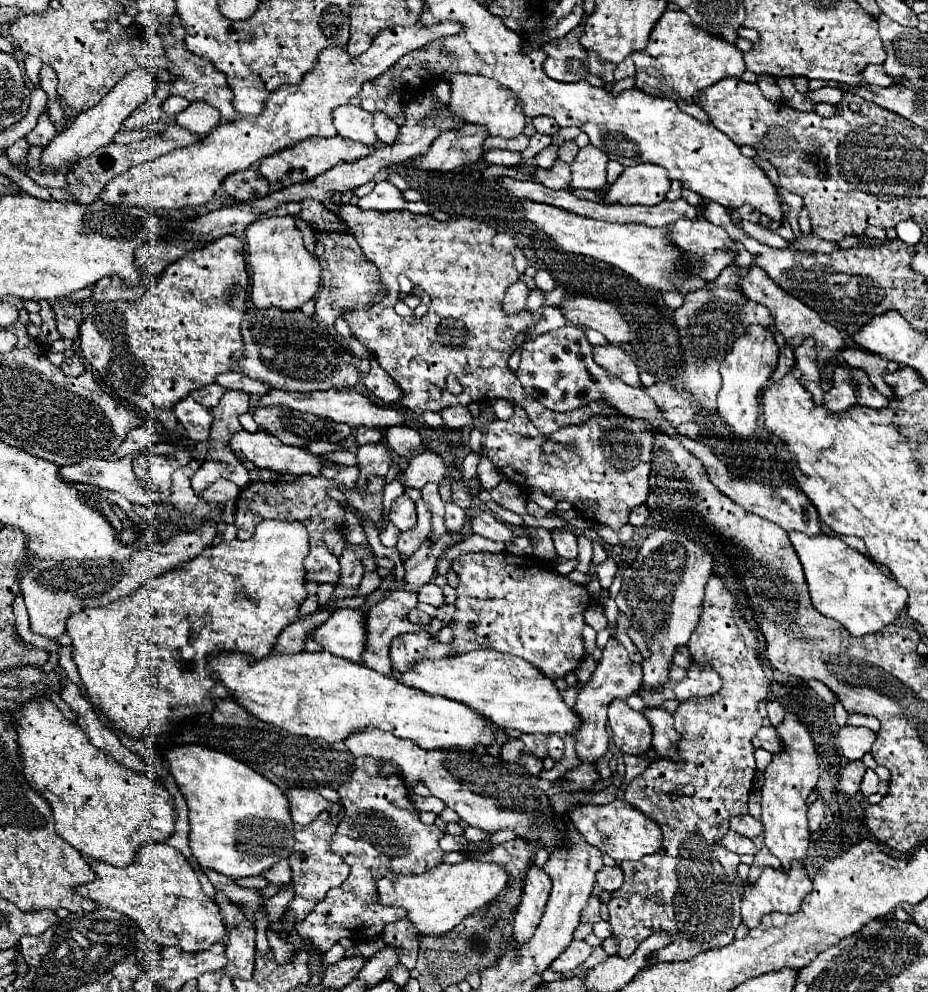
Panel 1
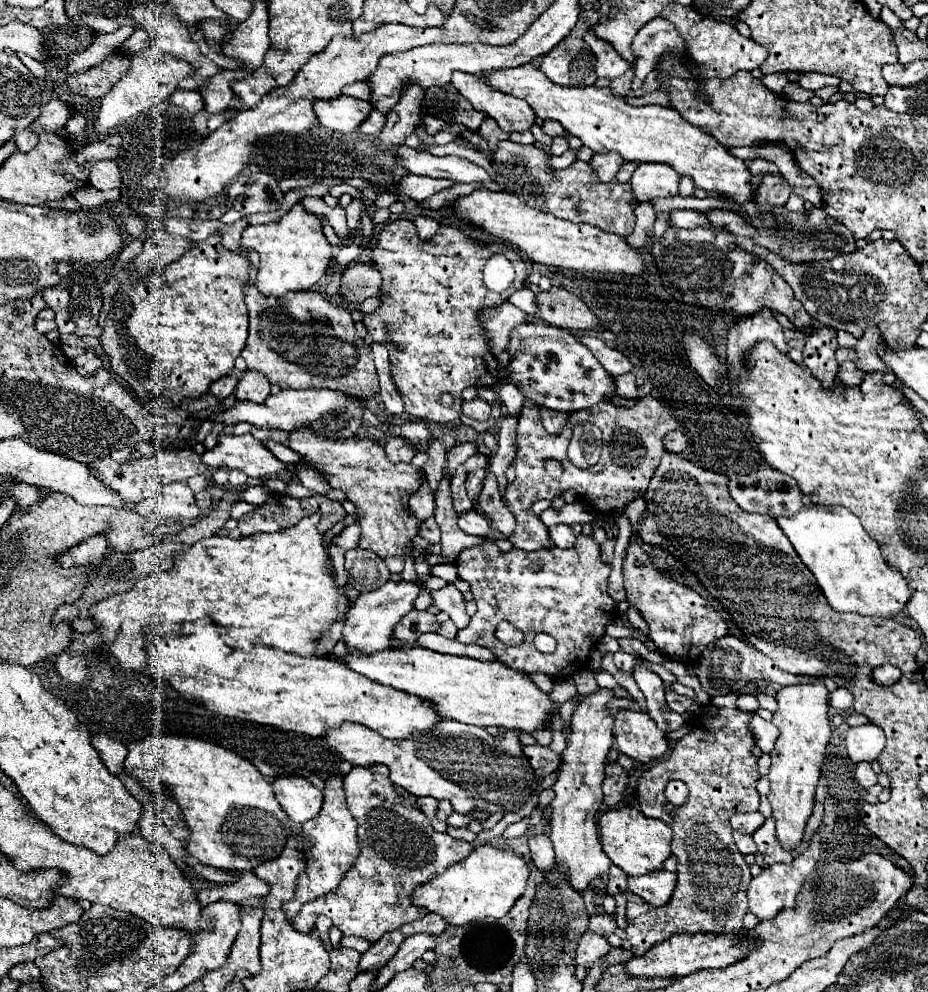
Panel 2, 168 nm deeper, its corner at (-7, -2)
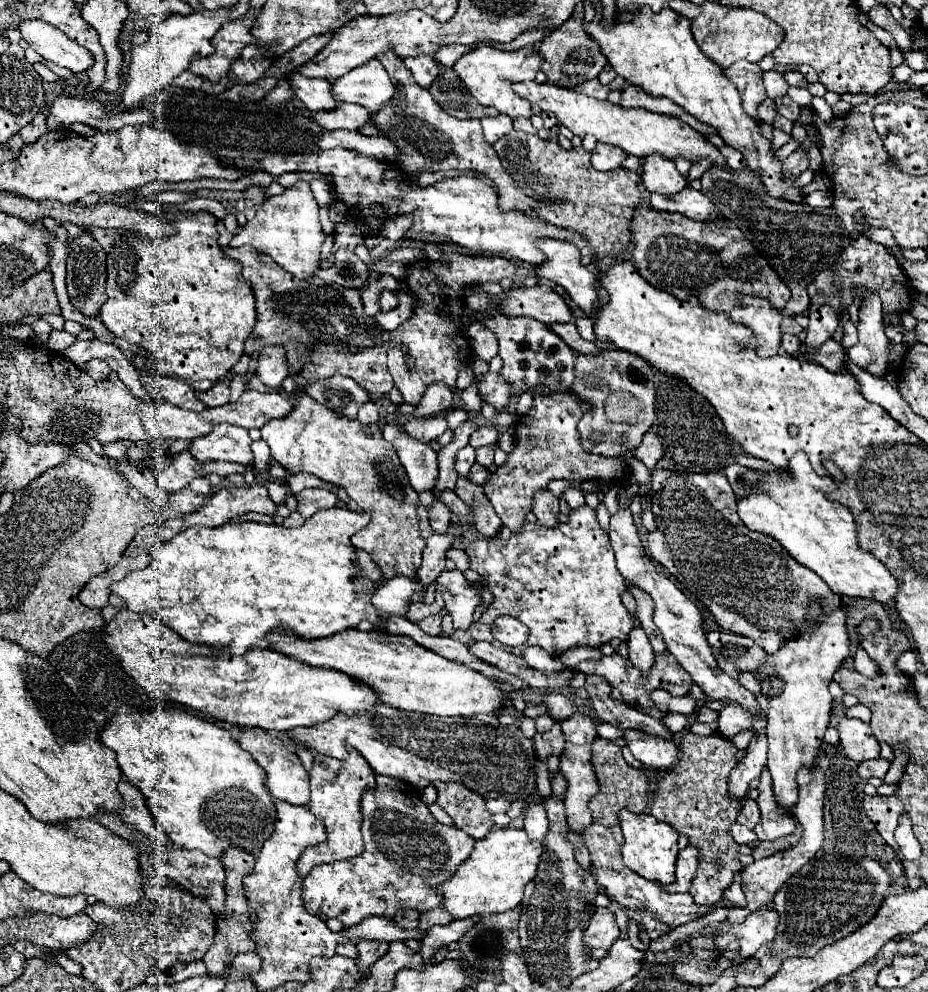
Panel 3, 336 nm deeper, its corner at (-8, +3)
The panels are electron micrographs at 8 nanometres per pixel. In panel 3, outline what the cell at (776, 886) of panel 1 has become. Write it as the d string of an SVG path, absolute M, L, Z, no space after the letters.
M820 754L814 762L812 768L800 768L798 770L798 802L794 804L794 818L796 822L802 826L802 838L786 848L786 850L780 850L776 852L774 856L770 858L762 858L762 860L756 860L752 864L748 864L744 870L742 870L742 890L746 894L746 908L744 912L750 914L750 912L756 912L760 910L760 906L766 906L774 900L774 894L776 890L794 874L798 872L806 862L810 862L814 858L814 854L820 850L822 842L824 842L824 828L822 828L822 806L824 806L824 792L826 792L826 768L830 764L830 758L826 754Z

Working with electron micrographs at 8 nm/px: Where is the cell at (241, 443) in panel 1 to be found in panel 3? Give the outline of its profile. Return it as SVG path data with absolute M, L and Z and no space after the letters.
M218 424L204 438L190 440L188 452L198 460L222 460L222 462L238 462L244 466L252 466L250 452L250 436L248 430L232 424Z

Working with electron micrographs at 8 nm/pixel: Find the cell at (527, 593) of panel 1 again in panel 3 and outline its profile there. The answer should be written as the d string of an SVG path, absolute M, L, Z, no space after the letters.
M588 504L572 510L566 524L546 528L526 522L522 534L512 534L510 540L474 540L468 544L466 554L470 568L490 584L494 594L494 602L480 622L470 626L474 640L500 646L490 628L502 614L526 624L530 630L528 646L540 646L552 656L562 656L574 646L600 648L612 638L626 640L634 628L630 612L620 600L622 592L626 592L626 582L614 566L608 534L600 528L596 512Z

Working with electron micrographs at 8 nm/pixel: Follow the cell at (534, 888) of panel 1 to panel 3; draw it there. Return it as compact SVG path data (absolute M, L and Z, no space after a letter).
M528 802L524 810L524 830L530 840L544 840L548 834L548 818L540 802Z

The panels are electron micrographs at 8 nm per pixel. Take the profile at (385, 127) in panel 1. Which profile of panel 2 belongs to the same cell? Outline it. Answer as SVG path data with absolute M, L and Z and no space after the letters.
M373 109L371 115L369 115L369 119L365 121L365 125L361 125L361 133L375 137L385 127L385 121L387 121L387 115L381 113L381 111L377 111L377 109Z

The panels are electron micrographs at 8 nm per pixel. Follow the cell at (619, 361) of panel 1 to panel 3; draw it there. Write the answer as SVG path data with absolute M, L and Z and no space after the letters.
M566 322L566 324L550 324L550 330L560 336L570 348L582 352L582 354L590 354L590 350L598 350L594 342L586 342L582 340L582 336L578 334L574 322Z

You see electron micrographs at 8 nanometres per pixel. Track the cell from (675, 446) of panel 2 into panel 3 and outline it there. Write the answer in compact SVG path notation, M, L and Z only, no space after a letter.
M646 432L640 448L636 450L636 460L640 460L648 470L652 470L660 458L662 458L660 438L654 432Z

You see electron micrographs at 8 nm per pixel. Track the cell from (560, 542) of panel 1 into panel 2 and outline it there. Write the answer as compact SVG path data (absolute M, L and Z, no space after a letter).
M553 525L553 527L549 527L549 535L551 535L553 543L555 543L559 549L575 547L577 535L573 533L573 529L571 529L569 525Z

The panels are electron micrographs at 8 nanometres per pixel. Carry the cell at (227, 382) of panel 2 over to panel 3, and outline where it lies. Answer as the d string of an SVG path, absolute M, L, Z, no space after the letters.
M218 382L206 392L196 392L196 398L206 406L222 406L230 400L230 388L224 382Z

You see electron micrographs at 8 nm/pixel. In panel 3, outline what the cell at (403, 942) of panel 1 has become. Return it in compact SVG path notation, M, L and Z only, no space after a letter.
M438 906L438 908L432 908L432 910L422 912L422 916L420 916L420 926L418 926L418 928L430 930L430 928L436 926L436 924L450 924L452 920L454 920L452 914L448 914L442 906Z

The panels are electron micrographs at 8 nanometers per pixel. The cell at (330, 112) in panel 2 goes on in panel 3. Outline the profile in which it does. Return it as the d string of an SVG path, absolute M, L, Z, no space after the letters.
M290 72L288 82L294 94L304 102L304 106L312 112L318 110L334 110L338 104L330 94L330 82L324 78L306 78L304 74Z

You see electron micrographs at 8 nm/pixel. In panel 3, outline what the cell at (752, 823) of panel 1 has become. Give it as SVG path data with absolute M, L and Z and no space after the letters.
M746 798L746 800L742 802L740 812L738 812L738 824L744 824L744 826L748 826L748 828L754 828L754 826L758 824L758 820L760 820L760 814L758 814L756 802L754 802L752 798Z

